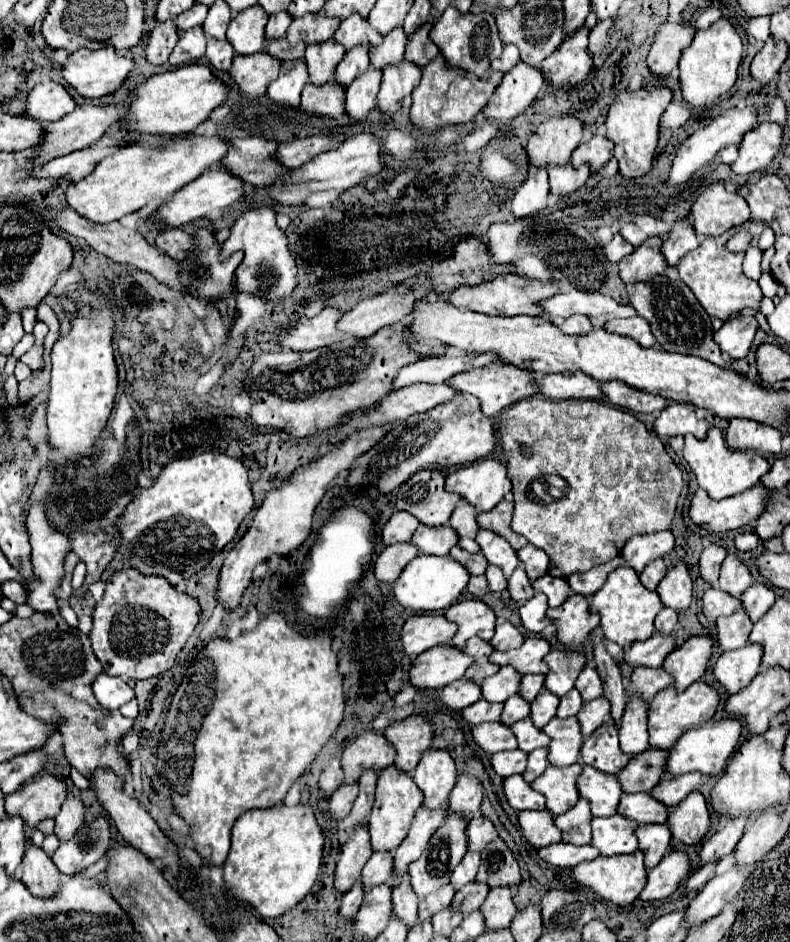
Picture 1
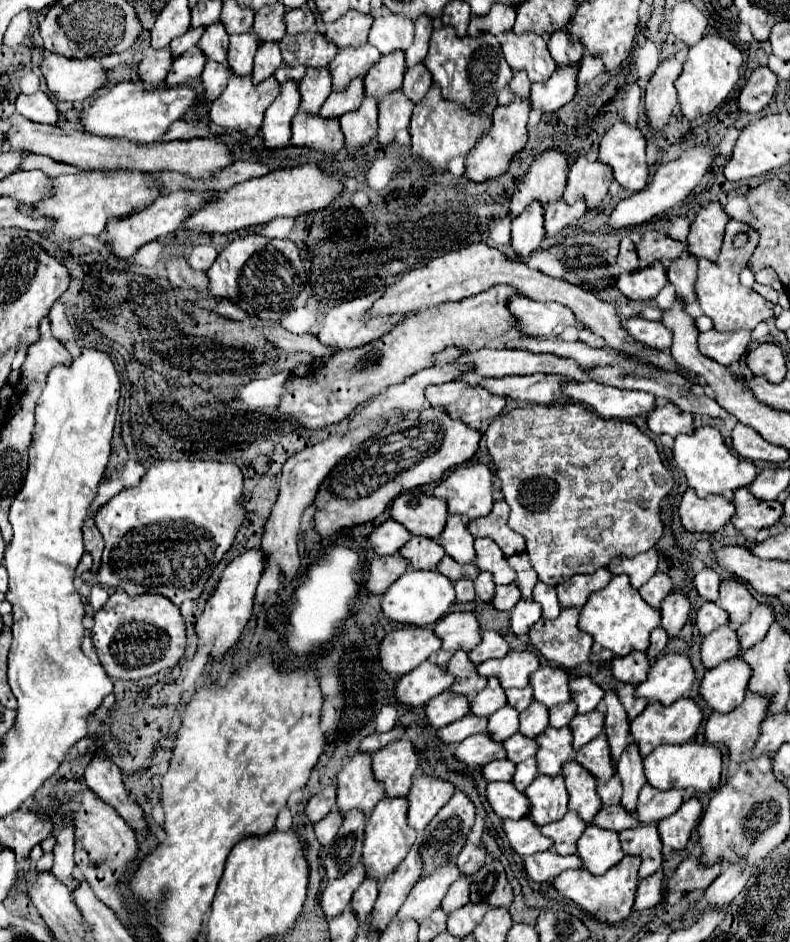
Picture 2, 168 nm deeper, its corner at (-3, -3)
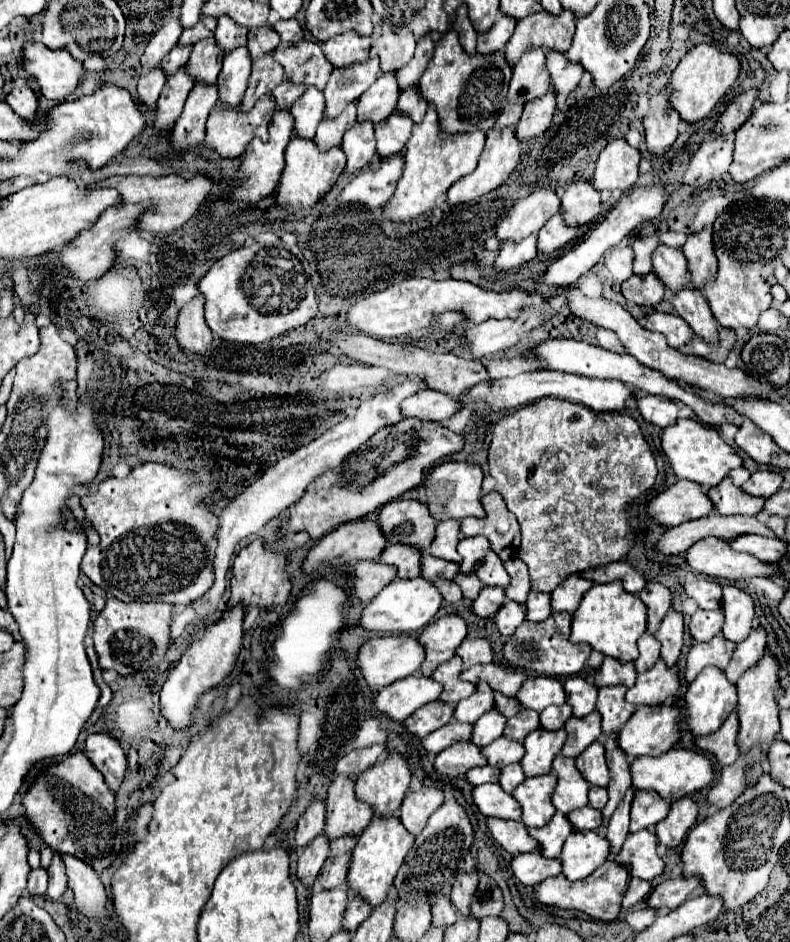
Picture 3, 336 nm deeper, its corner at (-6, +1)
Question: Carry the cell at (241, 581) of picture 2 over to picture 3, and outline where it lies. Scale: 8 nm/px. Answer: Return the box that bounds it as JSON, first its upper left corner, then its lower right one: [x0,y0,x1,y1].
[160,606,242,730]

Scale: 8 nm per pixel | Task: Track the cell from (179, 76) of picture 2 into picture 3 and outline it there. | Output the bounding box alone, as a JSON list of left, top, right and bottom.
[154,68,194,134]

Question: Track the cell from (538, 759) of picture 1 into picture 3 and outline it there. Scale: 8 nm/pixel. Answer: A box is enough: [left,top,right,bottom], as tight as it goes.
[498,764,524,794]

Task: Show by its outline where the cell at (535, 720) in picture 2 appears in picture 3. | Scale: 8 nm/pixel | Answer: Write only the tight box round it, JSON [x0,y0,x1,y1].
[504,708,540,742]

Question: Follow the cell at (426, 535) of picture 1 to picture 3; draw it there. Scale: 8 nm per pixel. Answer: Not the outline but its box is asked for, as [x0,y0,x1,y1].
[378,544,420,578]

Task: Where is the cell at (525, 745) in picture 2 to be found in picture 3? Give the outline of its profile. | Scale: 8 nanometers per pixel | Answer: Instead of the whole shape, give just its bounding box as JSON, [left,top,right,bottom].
[482,738,524,766]

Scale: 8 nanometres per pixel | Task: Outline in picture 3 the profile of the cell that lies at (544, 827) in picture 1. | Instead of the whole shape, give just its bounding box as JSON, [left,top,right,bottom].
[486,818,538,856]

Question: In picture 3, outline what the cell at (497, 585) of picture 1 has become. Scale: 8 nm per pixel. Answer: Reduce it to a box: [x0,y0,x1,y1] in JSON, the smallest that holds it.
[452,574,482,600]

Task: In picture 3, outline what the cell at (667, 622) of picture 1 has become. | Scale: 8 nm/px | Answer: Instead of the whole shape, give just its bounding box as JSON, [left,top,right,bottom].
[634,634,660,672]

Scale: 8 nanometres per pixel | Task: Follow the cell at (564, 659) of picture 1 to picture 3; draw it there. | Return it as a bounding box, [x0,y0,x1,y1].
[516,676,566,712]

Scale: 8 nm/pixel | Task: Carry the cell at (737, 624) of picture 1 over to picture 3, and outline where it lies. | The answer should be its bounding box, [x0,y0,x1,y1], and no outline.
[684,634,736,684]

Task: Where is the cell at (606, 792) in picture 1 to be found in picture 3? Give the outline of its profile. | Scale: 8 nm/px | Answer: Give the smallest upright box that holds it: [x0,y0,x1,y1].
[552,754,588,814]

